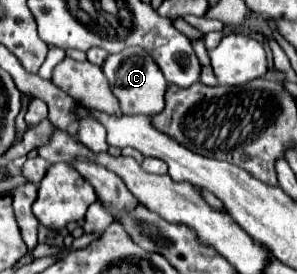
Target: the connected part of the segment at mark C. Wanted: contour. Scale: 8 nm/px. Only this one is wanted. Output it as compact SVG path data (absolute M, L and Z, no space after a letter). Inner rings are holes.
M127 47L127 51L121 51L117 55L109 55L103 63L103 73L109 81L109 87L113 95L121 103L123 115L157 115L165 107L165 91L167 81L163 79L163 73L153 63L153 59L141 49L141 47Z

